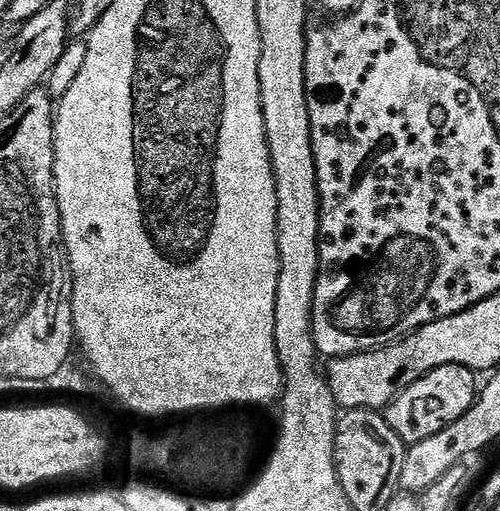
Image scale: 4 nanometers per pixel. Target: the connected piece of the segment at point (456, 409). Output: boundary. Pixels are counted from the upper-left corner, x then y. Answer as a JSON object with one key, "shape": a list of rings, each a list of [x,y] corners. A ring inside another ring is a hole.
{"shape":[[[447,364],[421,376],[417,384],[409,384],[409,388],[402,390],[387,406],[385,417],[389,428],[393,428],[397,436],[401,436],[404,444],[437,436],[437,432],[449,428],[449,424],[461,420],[461,416],[465,416],[465,412],[473,408],[481,389],[480,383],[475,383],[475,379],[477,374],[474,370],[457,364]]]}

